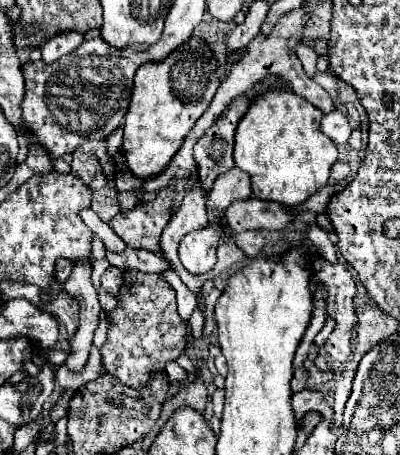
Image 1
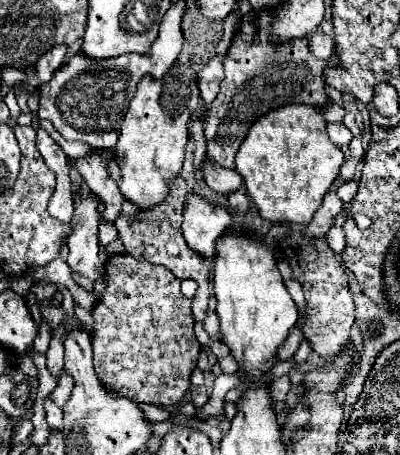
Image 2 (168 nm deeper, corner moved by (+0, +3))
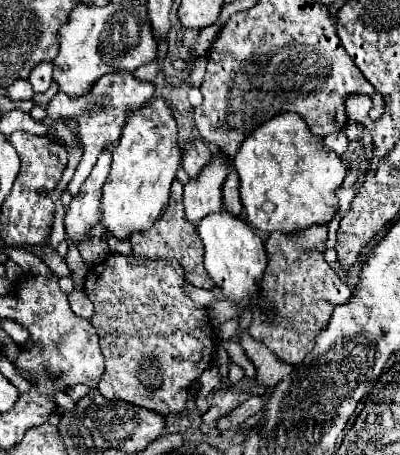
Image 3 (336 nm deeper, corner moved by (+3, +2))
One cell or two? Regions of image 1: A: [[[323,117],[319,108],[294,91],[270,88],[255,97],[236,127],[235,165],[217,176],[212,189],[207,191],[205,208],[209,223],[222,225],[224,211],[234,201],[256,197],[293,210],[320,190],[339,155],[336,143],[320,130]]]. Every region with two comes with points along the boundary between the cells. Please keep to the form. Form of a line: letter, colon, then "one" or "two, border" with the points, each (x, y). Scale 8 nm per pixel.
A: two, border (234, 165), (241, 169), (249, 178), (253, 196)

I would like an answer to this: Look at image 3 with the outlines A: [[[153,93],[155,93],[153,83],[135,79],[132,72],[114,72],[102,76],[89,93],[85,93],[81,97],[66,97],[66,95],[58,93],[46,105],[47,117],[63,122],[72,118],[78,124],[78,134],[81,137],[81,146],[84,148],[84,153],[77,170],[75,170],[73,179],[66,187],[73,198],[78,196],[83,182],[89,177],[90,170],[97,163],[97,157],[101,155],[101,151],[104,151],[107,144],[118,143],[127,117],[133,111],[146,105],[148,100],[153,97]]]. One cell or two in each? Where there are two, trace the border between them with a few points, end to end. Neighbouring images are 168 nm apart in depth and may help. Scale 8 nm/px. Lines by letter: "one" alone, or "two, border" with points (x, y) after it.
A: one

